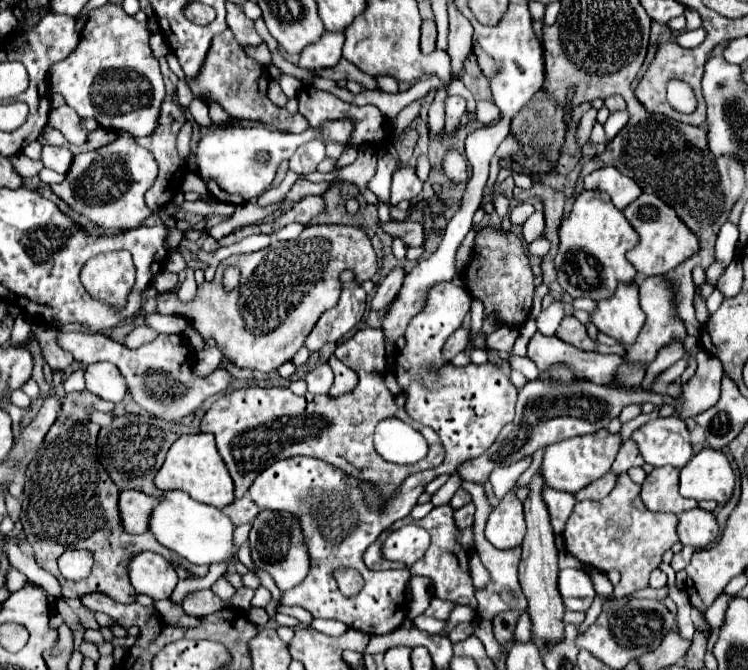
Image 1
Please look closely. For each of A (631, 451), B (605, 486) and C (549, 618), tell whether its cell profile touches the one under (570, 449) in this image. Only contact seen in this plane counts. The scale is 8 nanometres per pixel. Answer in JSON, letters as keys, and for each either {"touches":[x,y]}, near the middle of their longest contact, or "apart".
{"A":{"touches":[616,455]},"B":{"touches":[592,482]},"C":{"touches":[543,477]}}

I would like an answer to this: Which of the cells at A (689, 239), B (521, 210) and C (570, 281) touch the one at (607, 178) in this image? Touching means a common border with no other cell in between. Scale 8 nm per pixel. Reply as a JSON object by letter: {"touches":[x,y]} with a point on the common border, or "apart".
{"A":{"touches":[632,201]},"B":"apart","C":{"touches":[606,194]}}

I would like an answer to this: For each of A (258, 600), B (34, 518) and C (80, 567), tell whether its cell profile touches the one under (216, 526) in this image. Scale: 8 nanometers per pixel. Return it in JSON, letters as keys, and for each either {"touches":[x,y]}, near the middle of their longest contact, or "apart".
{"A":"apart","B":{"touches":[174,551]},"C":"apart"}

